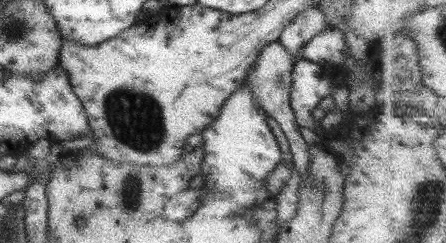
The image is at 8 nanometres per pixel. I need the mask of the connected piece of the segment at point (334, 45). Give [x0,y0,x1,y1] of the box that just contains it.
[301,27,349,66]

